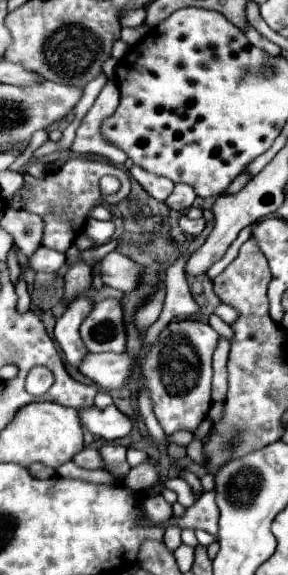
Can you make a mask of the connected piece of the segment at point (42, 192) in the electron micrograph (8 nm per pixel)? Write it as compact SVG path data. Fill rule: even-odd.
M68 159L58 171L46 173L42 179L36 179L28 173L24 173L24 187L22 187L22 209L36 213L44 221L44 237L42 245L56 249L60 253L66 253L72 245L74 239L82 233L86 217L94 207L100 203L116 205L122 199L130 195L130 177L126 171L122 171L116 165L110 165L106 159ZM104 175L114 175L120 181L120 189L114 195L102 195L100 191L100 177Z

